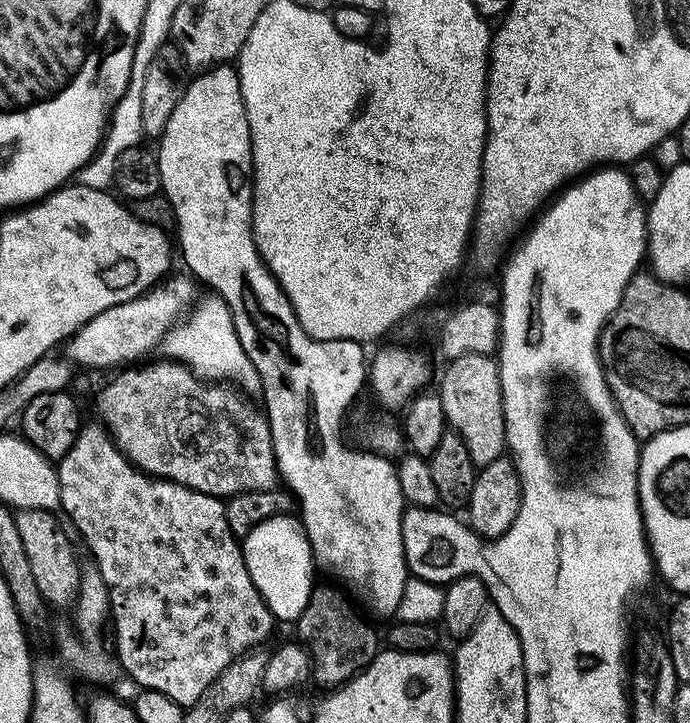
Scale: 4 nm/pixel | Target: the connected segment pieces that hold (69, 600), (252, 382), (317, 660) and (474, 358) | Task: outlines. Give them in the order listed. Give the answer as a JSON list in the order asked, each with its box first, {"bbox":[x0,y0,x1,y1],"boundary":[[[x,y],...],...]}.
[{"bbox":[15,508,82,608],"boundary":[[[21,508],[15,513],[18,534],[22,537],[22,546],[26,546],[26,558],[30,558],[30,571],[34,573],[34,582],[49,606],[56,604],[60,608],[77,603],[82,583],[82,567],[76,561],[76,552],[68,541],[66,533],[60,529],[53,513],[46,508]]]},{"bbox":[158,294,260,394],"boundary":[[[208,294],[208,297],[201,299],[187,313],[186,318],[181,319],[180,323],[175,328],[171,328],[160,341],[158,348],[167,359],[179,360],[188,369],[193,372],[195,376],[200,377],[202,380],[209,382],[231,382],[233,385],[239,386],[245,393],[253,394],[252,392],[259,393],[260,375],[256,372],[255,366],[248,361],[248,356],[242,350],[242,342],[238,342],[238,334],[236,327],[232,324],[232,315],[226,306],[226,302],[221,300],[215,294]]]},{"bbox":[296,584,379,690],"boundary":[[[320,584],[315,585],[306,610],[302,612],[296,621],[296,627],[298,627],[298,632],[301,636],[299,636],[299,639],[306,645],[308,654],[312,658],[311,679],[313,681],[317,680],[322,687],[328,688],[324,690],[335,690],[347,684],[357,672],[367,665],[368,661],[376,657],[379,647],[375,630],[360,620],[355,610],[347,605],[347,595],[339,587],[336,588],[320,586]]]},{"bbox":[438,352,506,466],"boundary":[[[463,352],[458,358],[447,361],[446,367],[448,369],[445,370],[444,377],[440,380],[438,395],[449,425],[460,433],[462,442],[466,442],[466,450],[470,450],[470,458],[477,466],[501,459],[506,452],[506,441],[504,439],[504,403],[502,402],[499,363],[491,355],[483,356],[473,352]]]}]

